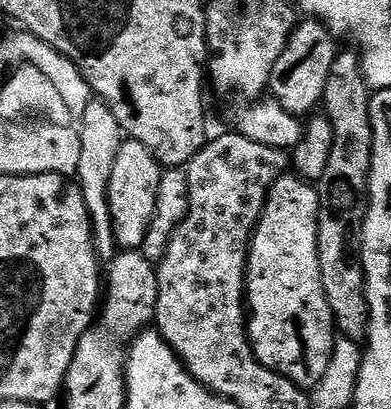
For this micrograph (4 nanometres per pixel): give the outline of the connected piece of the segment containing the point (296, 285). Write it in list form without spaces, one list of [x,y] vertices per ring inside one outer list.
[[[283,175],[271,187],[271,191],[265,200],[265,206],[261,212],[261,218],[257,224],[257,230],[253,232],[253,240],[249,243],[249,261],[245,264],[245,299],[247,302],[247,328],[249,331],[249,345],[253,353],[257,356],[257,361],[263,363],[271,371],[291,379],[291,383],[298,385],[300,389],[312,391],[323,379],[323,374],[327,371],[327,363],[331,363],[331,351],[335,340],[335,326],[331,307],[327,303],[327,295],[323,291],[323,279],[319,275],[319,207],[321,200],[316,188],[310,182],[304,181],[302,177],[296,175]]]

